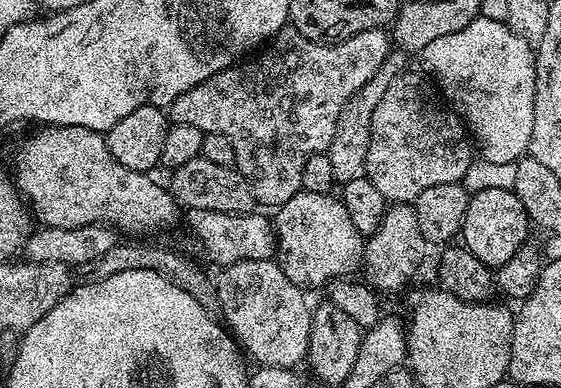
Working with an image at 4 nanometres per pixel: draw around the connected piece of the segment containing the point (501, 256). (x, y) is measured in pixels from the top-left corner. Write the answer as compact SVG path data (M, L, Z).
M486 188L470 195L468 212L460 231L461 241L476 259L491 268L501 268L516 256L521 246L527 245L526 233L532 230L530 218L524 212L524 204L514 195L513 189Z

